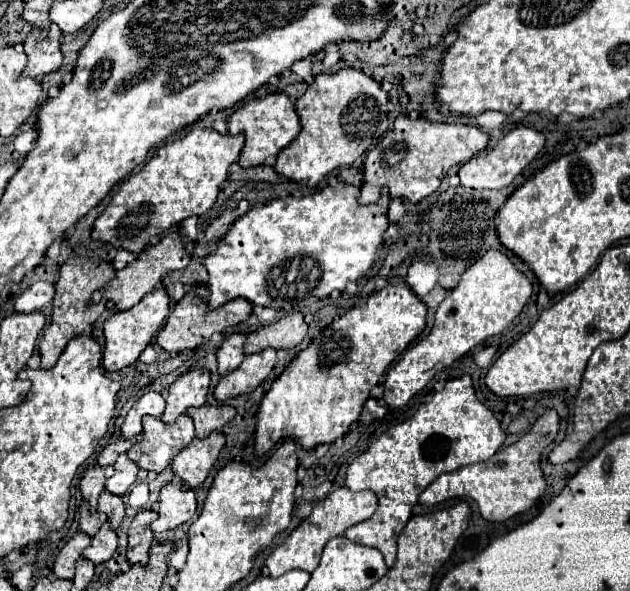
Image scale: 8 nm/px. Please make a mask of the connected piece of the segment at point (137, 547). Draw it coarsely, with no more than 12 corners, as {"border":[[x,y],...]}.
{"border":[[149,527],[129,531],[127,561],[147,565]]}

